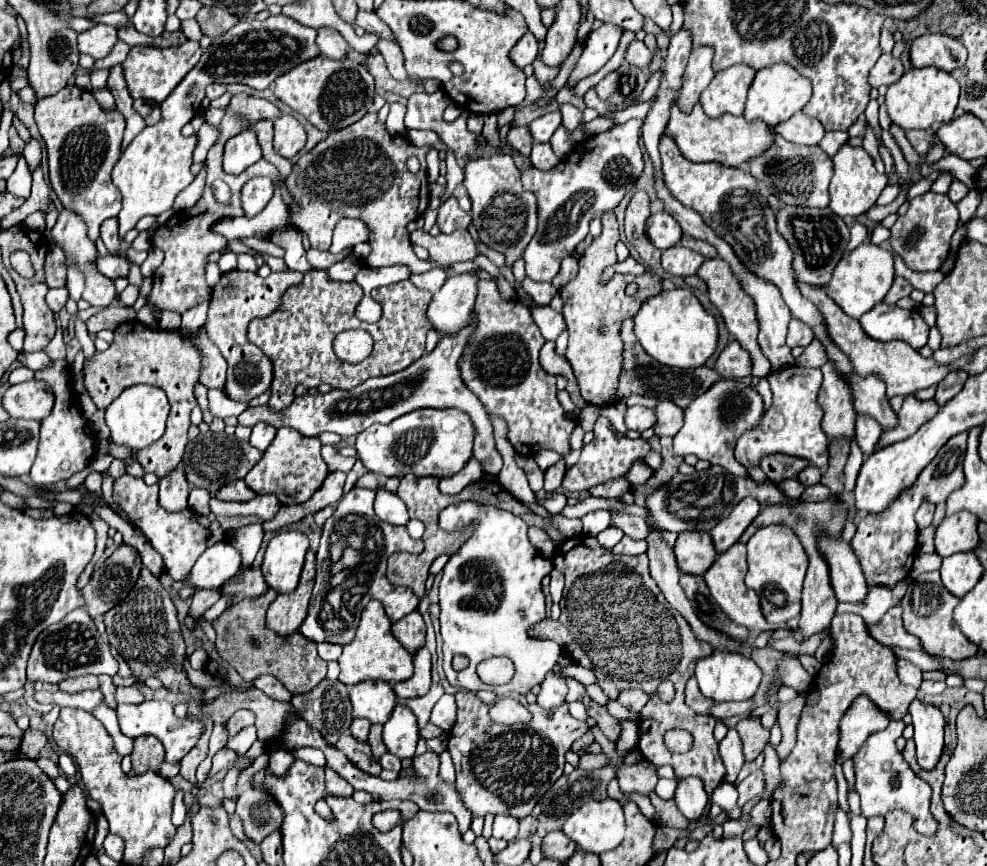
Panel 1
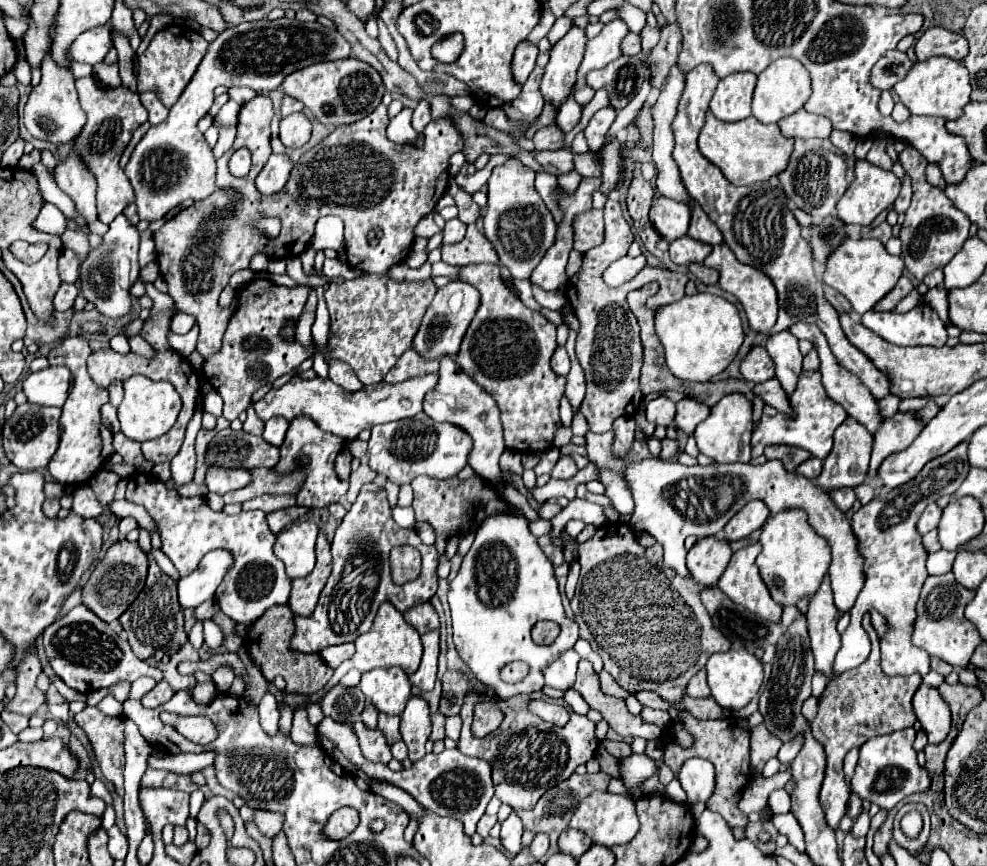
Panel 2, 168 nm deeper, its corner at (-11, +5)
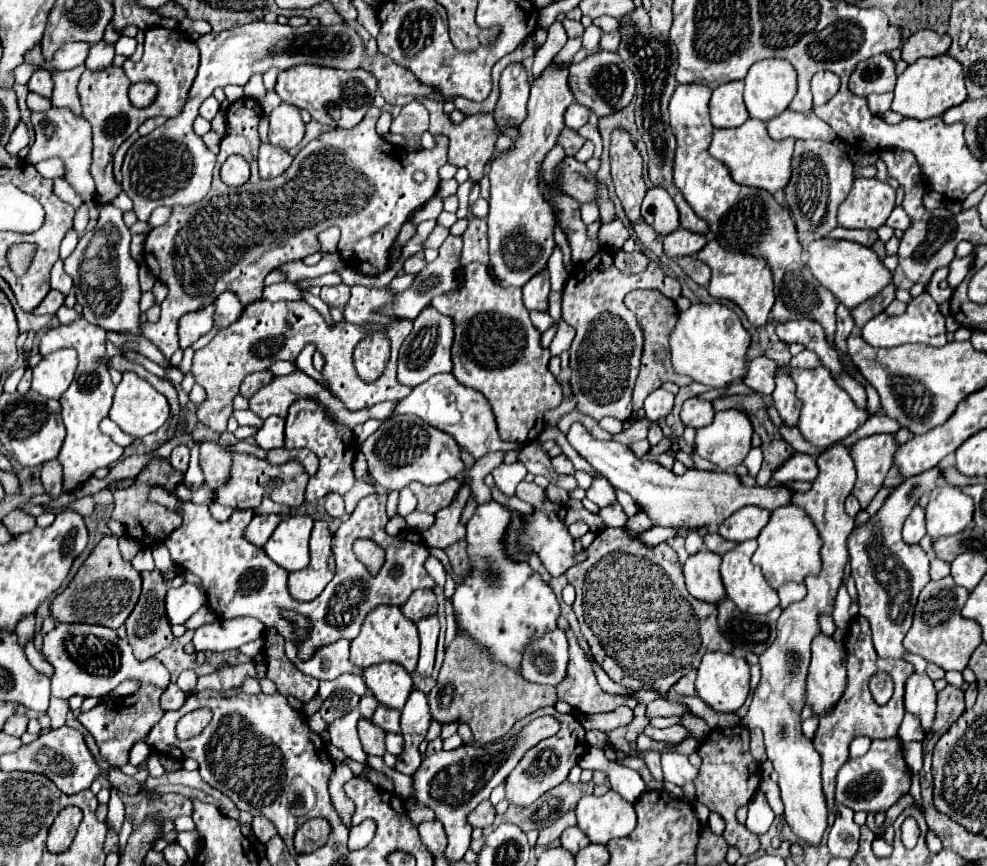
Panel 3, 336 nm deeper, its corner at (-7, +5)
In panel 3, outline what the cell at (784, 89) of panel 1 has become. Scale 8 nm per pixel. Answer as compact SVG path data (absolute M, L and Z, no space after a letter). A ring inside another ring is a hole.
M771 58L749 68L745 76L745 106L751 118L771 120L787 110L797 90L797 72L783 58Z

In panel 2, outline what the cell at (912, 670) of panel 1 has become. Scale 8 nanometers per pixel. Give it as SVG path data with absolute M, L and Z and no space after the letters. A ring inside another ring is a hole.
M963 440L947 454L931 460L917 478L887 492L883 498L871 500L867 506L861 506L851 518L853 532L859 538L859 550L865 556L865 586L855 604L871 604L871 608L881 612L893 626L891 632L881 638L881 668L889 676L925 676L929 672L929 654L911 644L915 604L927 578L927 552L917 532L917 520L929 502L935 502L941 496L951 496L965 480L969 468L967 440Z

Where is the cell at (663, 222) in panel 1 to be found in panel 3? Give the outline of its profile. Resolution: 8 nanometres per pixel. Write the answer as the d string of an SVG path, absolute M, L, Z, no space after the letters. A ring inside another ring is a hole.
M651 188L645 194L641 216L659 234L669 234L679 228L679 212L673 198L663 188Z

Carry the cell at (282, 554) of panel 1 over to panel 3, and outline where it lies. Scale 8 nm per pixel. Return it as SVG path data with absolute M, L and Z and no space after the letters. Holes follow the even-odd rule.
M295 514L281 520L265 544L267 556L287 572L305 568L309 564L311 528L313 520L307 514Z

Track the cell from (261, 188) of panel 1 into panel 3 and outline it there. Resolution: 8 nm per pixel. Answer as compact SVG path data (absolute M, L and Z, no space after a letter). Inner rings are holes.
M261 144L259 156L257 156L261 178L281 176L287 170L287 166L291 164L291 160L293 158L289 156L287 150L277 148L277 146L271 146L271 144Z

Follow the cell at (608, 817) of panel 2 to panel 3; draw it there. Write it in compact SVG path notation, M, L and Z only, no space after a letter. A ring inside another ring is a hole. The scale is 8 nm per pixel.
M609 790L603 796L583 796L577 804L577 826L597 844L629 836L635 822L633 806L615 790Z

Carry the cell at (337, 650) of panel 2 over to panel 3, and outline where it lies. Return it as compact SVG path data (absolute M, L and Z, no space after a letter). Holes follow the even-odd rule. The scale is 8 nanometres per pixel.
M285 639L285 652L301 672L317 680L335 680L341 674L363 674L363 670L349 660L349 640L337 640L319 648L313 658L299 660L293 652L293 642Z

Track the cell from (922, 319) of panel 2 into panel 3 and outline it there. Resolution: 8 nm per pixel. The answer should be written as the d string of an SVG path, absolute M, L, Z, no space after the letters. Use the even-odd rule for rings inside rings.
M921 294L915 300L911 300L907 304L905 314L901 316L889 316L885 312L877 314L873 320L869 320L863 330L863 340L875 348L893 348L893 346L901 346L901 344L929 344L929 346L945 346L947 344L947 332L945 332L945 318L941 316L937 302L929 296L929 294Z

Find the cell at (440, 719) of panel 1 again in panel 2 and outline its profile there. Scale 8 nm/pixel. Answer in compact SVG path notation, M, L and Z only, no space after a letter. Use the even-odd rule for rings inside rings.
M449 716L445 722L445 730L447 730L447 738L451 740L459 740L459 732L461 732L461 716Z

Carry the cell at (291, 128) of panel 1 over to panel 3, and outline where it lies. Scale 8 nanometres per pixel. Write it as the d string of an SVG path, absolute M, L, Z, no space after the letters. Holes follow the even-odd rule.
M279 104L269 116L269 144L283 150L295 148L305 136L305 124L299 108L291 104Z

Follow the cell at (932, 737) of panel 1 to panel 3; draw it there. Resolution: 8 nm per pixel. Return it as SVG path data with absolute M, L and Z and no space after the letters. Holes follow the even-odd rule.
M913 672L905 682L905 710L921 718L925 732L931 730L931 724L935 720L935 704L937 690L933 686L933 680L925 674Z

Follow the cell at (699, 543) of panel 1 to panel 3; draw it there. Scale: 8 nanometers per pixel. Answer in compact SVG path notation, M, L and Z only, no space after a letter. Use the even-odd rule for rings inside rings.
M709 550L697 552L687 558L687 562L683 564L683 574L685 574L687 590L693 598L709 604L717 604L727 596L723 592L719 564L721 564L721 556Z

